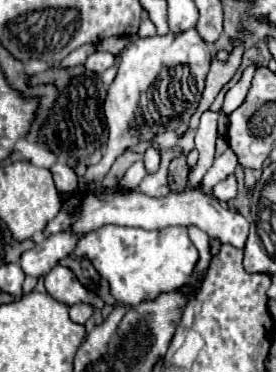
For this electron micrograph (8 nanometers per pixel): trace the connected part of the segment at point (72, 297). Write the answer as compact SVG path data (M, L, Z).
M55 265L47 275L45 275L45 289L47 293L67 305L75 305L75 303L91 303L95 307L103 307L103 301L93 295L87 287L83 287L79 283L79 279L73 275L71 269L63 267L63 265Z

